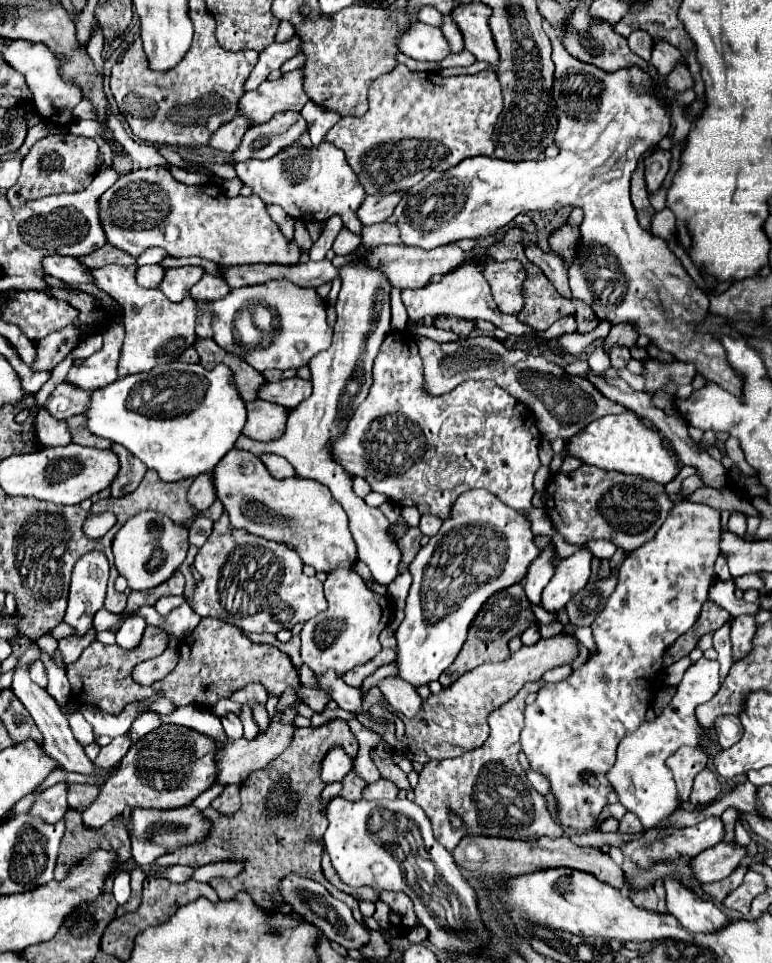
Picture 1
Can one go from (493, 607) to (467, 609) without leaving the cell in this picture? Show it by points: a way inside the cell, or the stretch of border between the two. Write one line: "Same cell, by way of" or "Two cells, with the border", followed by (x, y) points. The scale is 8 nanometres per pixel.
Two cells, with the border (463, 646), (471, 621), (474, 621), (479, 609), (482, 609), (483, 603), (493, 593), (506, 589), (515, 583), (523, 583)

